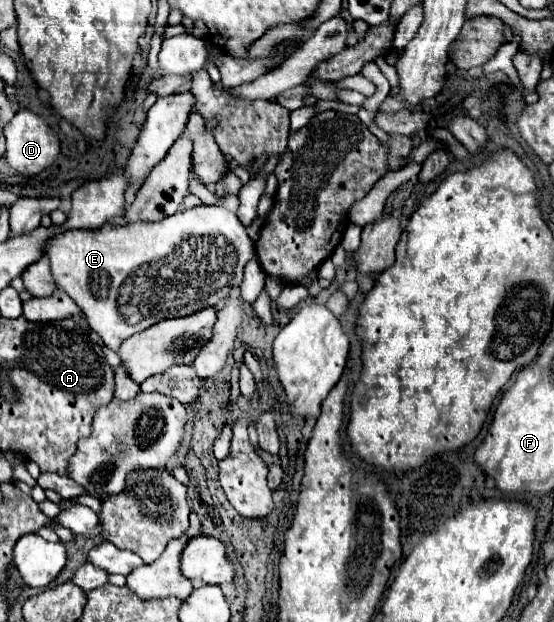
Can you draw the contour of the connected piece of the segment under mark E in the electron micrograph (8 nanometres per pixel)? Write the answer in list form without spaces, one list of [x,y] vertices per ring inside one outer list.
[[[200,205],[158,223],[70,229],[44,245],[44,257],[50,259],[56,285],[82,309],[104,345],[118,351],[122,341],[140,329],[226,299],[242,283],[242,269],[254,257],[254,243],[232,211]]]

